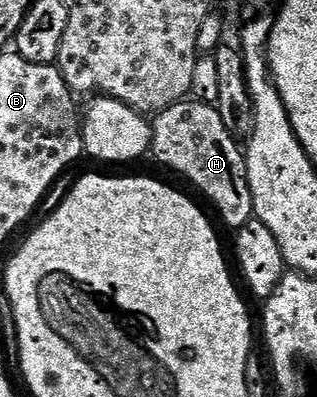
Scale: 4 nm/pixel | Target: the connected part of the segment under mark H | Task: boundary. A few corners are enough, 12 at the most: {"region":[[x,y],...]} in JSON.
{"region":[[177,102],[151,154],[209,197],[230,231],[253,218],[245,156],[216,105]]}

